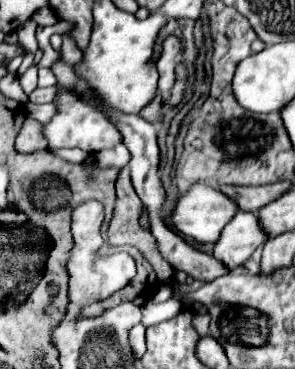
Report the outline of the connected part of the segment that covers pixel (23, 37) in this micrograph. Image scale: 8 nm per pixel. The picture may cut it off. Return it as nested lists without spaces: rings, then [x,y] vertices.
[[[30,18],[17,29],[18,43],[27,50],[27,55],[23,58],[17,72],[19,75],[23,74],[31,66],[38,50],[38,42],[35,36],[37,27],[37,23]]]

